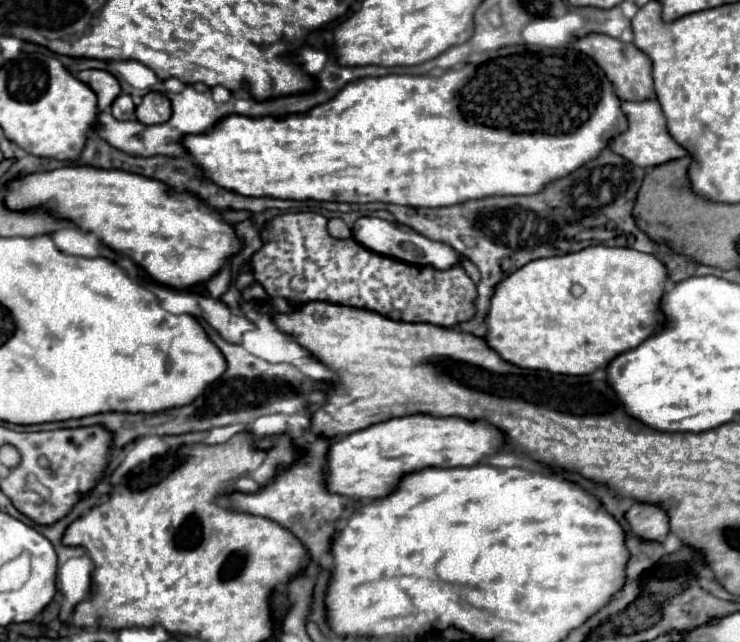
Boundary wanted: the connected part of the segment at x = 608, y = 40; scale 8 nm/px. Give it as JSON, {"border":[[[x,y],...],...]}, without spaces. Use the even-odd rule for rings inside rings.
{"border":[[[590,33],[590,35],[576,39],[568,47],[592,57],[596,61],[596,65],[606,73],[608,81],[614,85],[614,93],[622,101],[644,101],[644,99],[656,97],[654,87],[652,87],[650,59],[632,43],[622,43],[620,39],[614,39],[614,37],[608,37],[608,35],[602,35],[602,33]]]}

